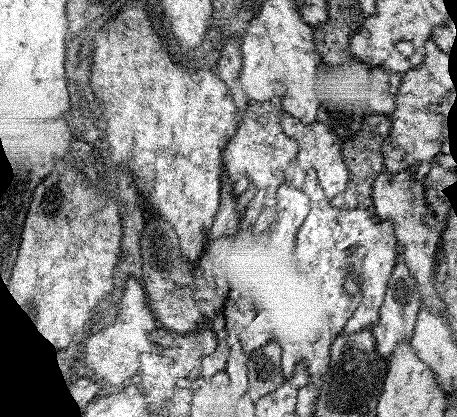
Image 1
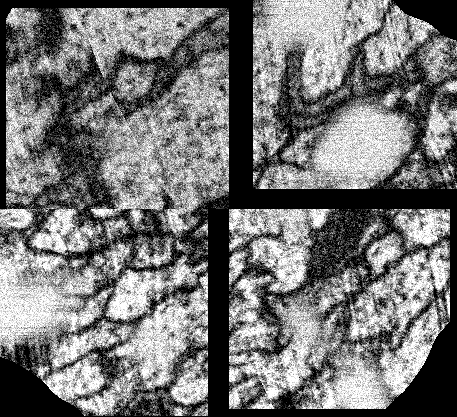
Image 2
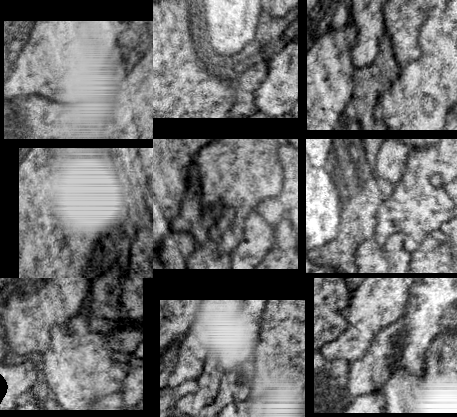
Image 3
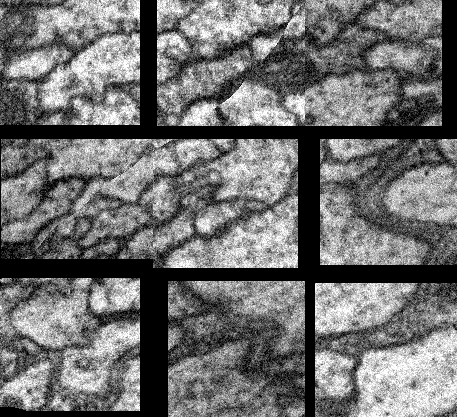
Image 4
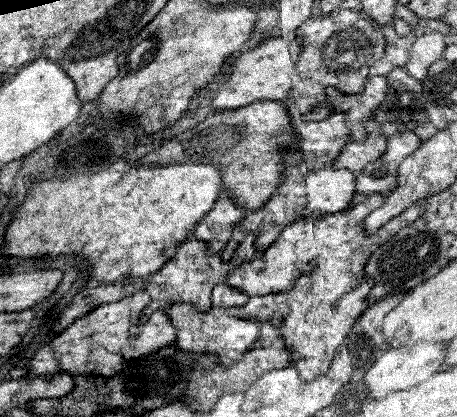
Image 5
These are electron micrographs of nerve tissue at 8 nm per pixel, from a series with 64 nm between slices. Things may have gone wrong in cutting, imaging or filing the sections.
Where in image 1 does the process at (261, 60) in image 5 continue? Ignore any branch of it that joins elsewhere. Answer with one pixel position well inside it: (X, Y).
(111, 349)

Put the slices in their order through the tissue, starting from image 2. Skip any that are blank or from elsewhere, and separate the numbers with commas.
2, 4, 3, 1, 5

